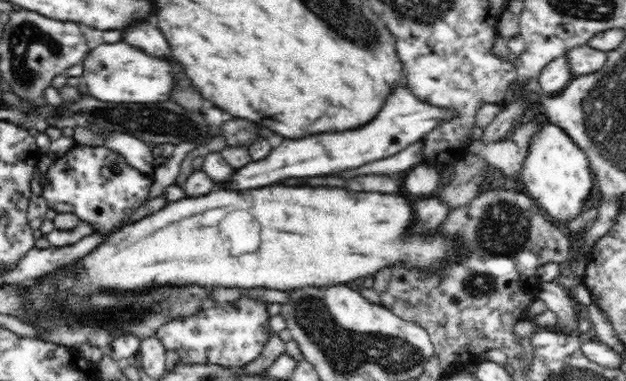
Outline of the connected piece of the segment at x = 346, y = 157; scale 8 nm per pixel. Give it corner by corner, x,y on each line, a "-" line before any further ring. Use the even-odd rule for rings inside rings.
406,85
399,86
392,90
392,94
384,103
379,115
374,117
370,123
358,127
359,129
312,135
304,139
284,139
282,145
272,149
266,159
250,161
248,165
234,169
234,175
228,181
215,185
217,189
253,190
272,186
290,177
331,175
360,167
370,161
392,157
409,145
424,141
440,123
446,123
454,117
456,117
455,113
448,109
441,109
419,101

